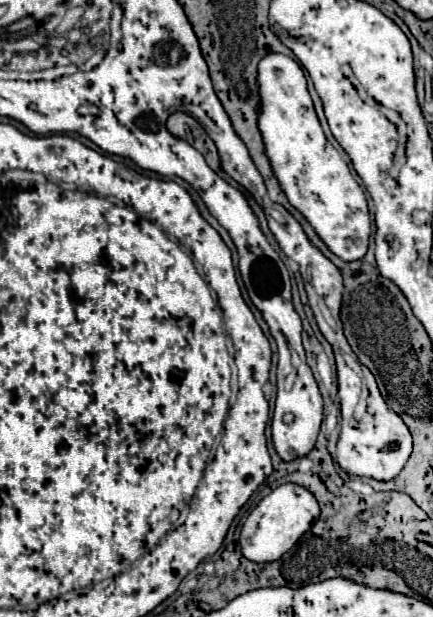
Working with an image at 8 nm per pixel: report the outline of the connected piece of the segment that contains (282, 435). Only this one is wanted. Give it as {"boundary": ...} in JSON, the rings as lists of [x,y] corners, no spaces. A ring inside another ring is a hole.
{"boundary":[[[169,132],[169,176],[175,174],[189,182],[197,192],[203,192],[203,202],[209,212],[219,220],[219,224],[233,238],[239,252],[239,270],[249,292],[251,302],[263,312],[265,322],[269,324],[271,336],[279,346],[279,362],[277,362],[277,402],[273,410],[273,446],[281,460],[291,462],[309,454],[315,446],[321,418],[323,418],[323,400],[313,378],[311,368],[305,362],[305,350],[301,344],[301,318],[291,304],[291,282],[289,272],[279,258],[279,254],[271,248],[265,234],[261,232],[259,220],[253,214],[247,198],[241,190],[227,184],[219,174],[215,174],[201,152],[197,152],[189,142],[173,136]],[[283,414],[293,414],[293,422],[283,422]]]}

